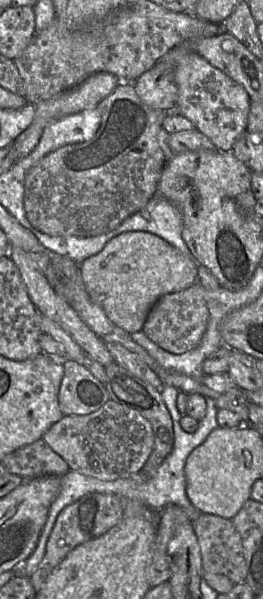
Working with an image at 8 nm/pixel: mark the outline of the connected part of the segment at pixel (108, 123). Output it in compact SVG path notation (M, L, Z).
M120 82L96 109L101 122L90 140L65 145L46 155L26 176L23 198L26 217L34 228L49 236L90 237L113 231L156 195L157 182L167 160L158 144L157 134L164 119L173 112L145 104L132 82Z

